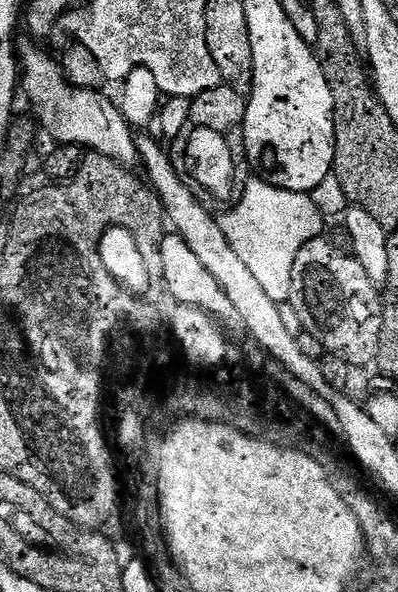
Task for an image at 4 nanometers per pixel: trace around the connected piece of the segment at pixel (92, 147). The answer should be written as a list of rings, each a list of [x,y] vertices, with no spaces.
[[[28,37],[22,39],[18,43],[18,75],[22,80],[23,94],[25,91],[32,102],[30,111],[39,130],[56,139],[52,141],[57,144],[87,149],[89,152],[112,158],[128,169],[135,168],[138,163],[137,136],[134,134],[134,128],[124,119],[119,106],[113,100],[111,103],[104,96],[106,94],[99,90],[76,88],[65,77],[61,64],[55,58],[52,60],[40,48],[43,46],[39,42]]]

